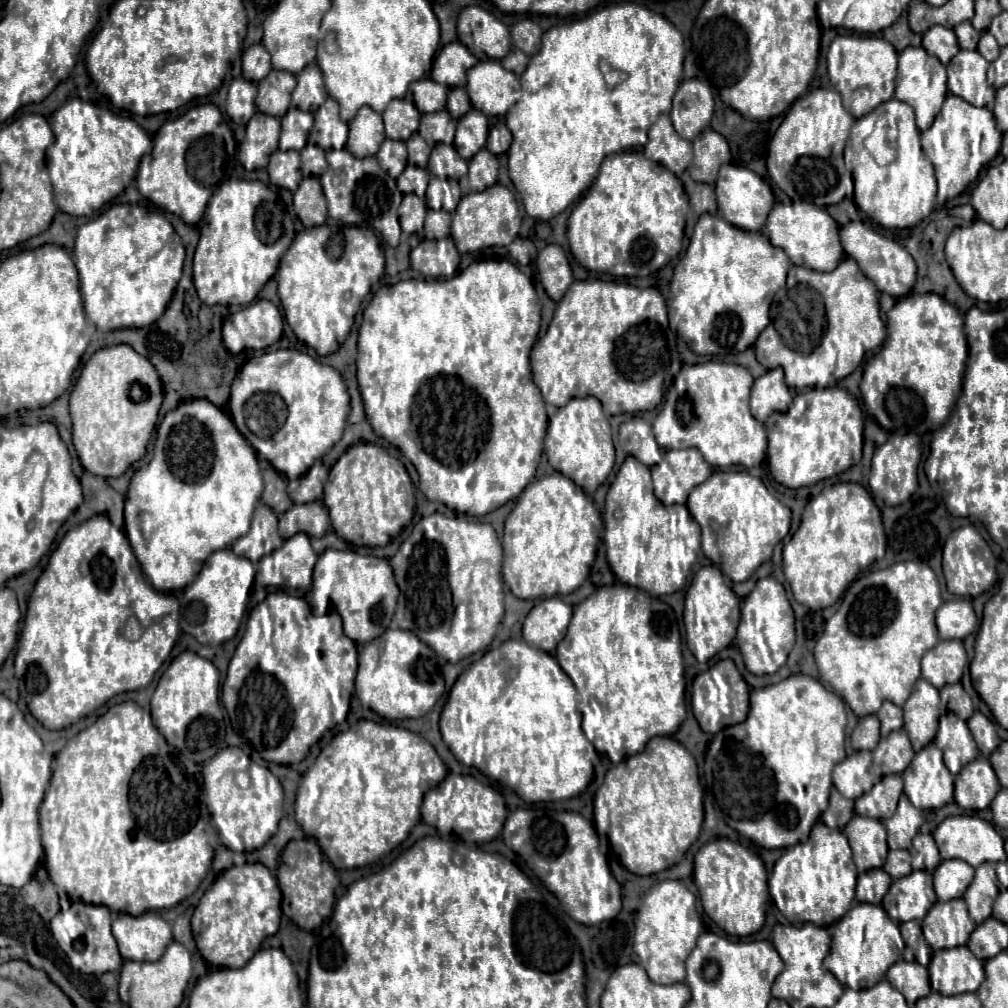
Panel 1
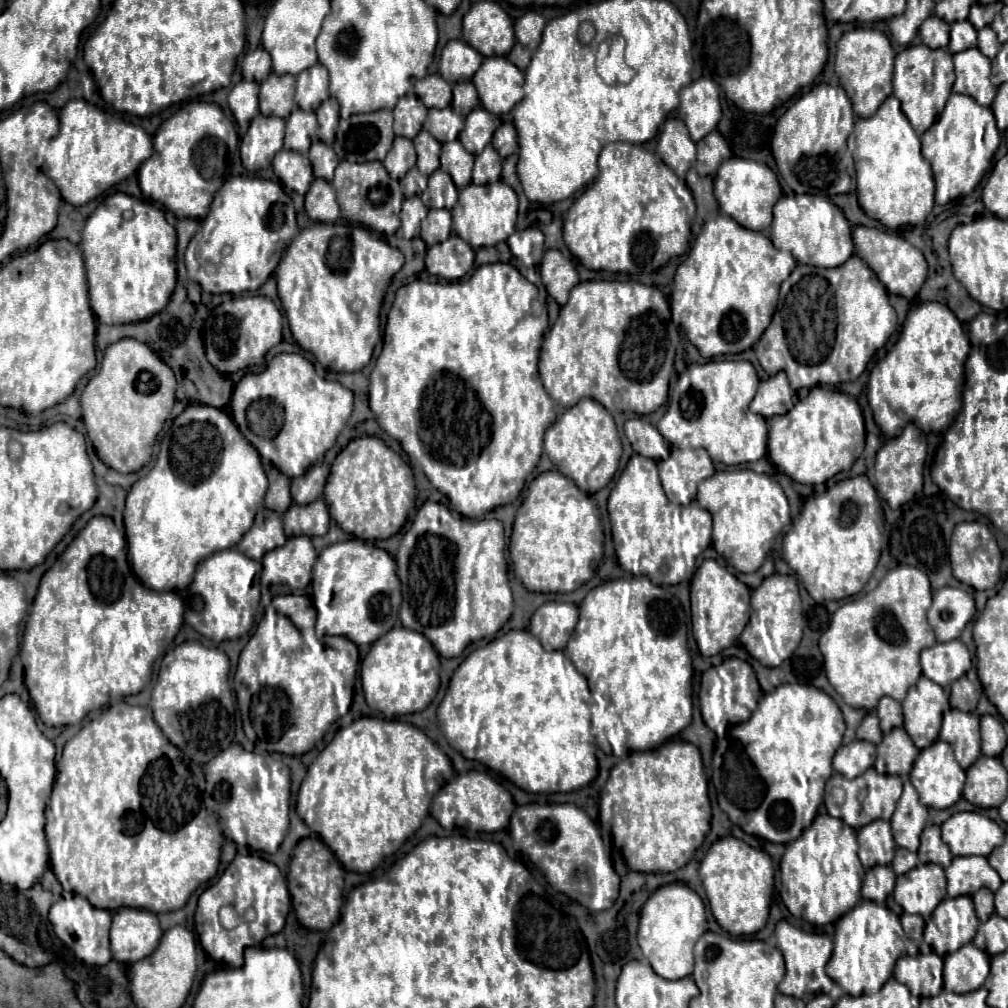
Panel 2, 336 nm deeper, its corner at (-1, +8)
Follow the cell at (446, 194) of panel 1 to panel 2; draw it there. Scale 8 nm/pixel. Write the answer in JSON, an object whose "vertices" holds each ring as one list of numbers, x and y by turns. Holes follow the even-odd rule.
{"vertices":[[438,169,430,176,421,198,428,208,451,210,457,202,457,195,458,189,451,177]]}

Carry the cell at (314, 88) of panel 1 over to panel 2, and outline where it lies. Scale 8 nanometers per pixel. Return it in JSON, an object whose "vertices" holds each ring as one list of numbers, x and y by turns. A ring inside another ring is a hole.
{"vertices":[[315,64,309,70,301,72,297,76,297,92,295,92,295,102,299,104,299,108,315,112,321,106,321,102,329,98,327,82,329,82,327,70,321,64]]}

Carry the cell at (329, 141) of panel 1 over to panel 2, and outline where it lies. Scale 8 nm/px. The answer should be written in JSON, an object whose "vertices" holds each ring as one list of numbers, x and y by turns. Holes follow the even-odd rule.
{"vertices":[[329,98,315,110,315,114,319,122,319,128,317,128,319,140,325,144,333,144,337,122,339,122,339,102,335,98]]}

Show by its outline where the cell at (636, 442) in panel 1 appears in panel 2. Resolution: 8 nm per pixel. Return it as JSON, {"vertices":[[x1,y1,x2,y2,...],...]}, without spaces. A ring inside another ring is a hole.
{"vertices":[[643,418,627,420,625,436,637,454,641,454,645,458,653,458,653,460,669,458,671,446,665,442,665,438,659,434,659,430]]}

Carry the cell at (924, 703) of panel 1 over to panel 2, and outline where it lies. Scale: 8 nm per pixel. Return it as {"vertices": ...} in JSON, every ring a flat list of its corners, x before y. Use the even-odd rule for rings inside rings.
{"vertices":[[921,676,915,686,909,688,903,704,903,728,913,740,913,744,923,750,931,746,941,730,943,710,947,706,945,690,933,680]]}

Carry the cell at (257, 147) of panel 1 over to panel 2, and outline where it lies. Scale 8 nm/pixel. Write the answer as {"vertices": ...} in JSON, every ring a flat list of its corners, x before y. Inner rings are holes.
{"vertices":[[259,114,253,118,247,134,241,138,241,161,251,172,269,168,273,154,283,148,285,120,277,116]]}

